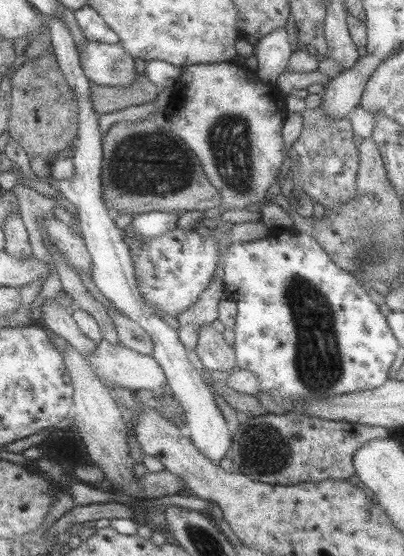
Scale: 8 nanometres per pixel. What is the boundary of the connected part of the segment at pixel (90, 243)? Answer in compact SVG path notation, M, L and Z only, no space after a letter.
M49 16L46 21L49 29L50 49L56 56L58 66L67 80L69 90L73 98L77 100L77 134L76 140L72 143L75 146L75 152L72 156L74 165L74 174L67 180L57 180L47 178L49 185L57 190L60 197L67 199L69 203L77 209L77 222L80 230L80 237L84 241L86 250L91 257L91 280L93 286L97 287L102 294L117 311L125 314L129 320L138 324L150 337L153 344L151 356L157 364L163 369L166 384L171 389L172 396L179 400L179 406L185 414L184 432L189 440L196 446L199 452L203 453L205 458L209 458L213 464L219 464L225 452L231 446L231 429L226 425L221 411L219 411L210 388L206 382L197 374L197 370L191 366L188 360L186 349L178 340L178 331L172 322L162 316L156 315L149 304L143 302L141 294L136 286L134 278L134 269L132 266L131 256L129 255L129 246L121 238L122 230L115 227L114 215L109 212L107 206L101 198L101 160L102 134L99 131L99 119L93 111L91 103L91 91L89 91L90 82L83 75L83 69L79 65L79 54L76 44L73 42L73 36L69 34L67 24L59 16Z

